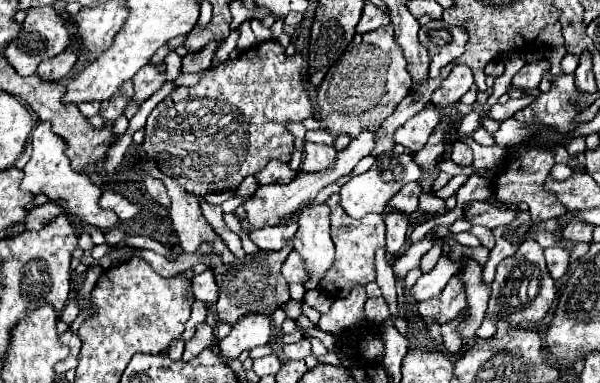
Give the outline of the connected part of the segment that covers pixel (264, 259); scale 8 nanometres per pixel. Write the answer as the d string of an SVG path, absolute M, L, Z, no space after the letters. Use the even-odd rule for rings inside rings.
M291 242L285 244L279 252L259 250L257 254L245 254L243 258L235 258L231 264L225 264L221 254L189 254L189 258L197 262L207 264L217 280L219 286L219 300L215 304L215 312L221 322L235 324L245 314L273 314L273 310L281 308L285 302L289 302L289 284L281 276L281 266L287 260L289 252L293 250Z

